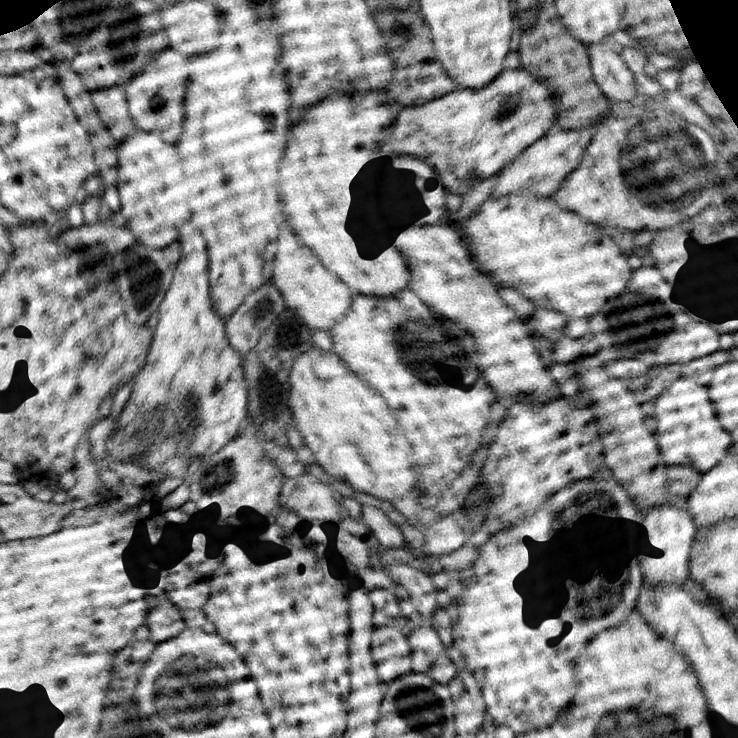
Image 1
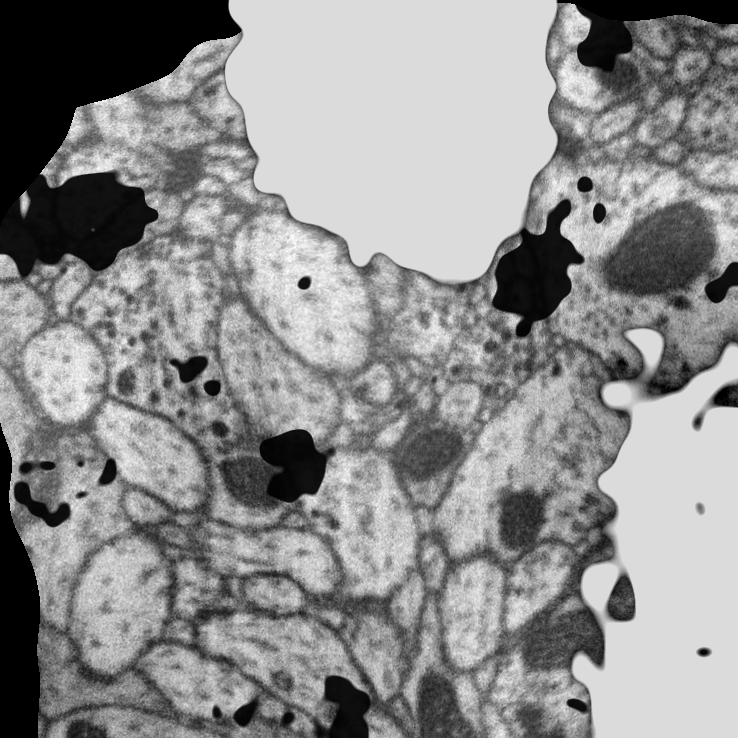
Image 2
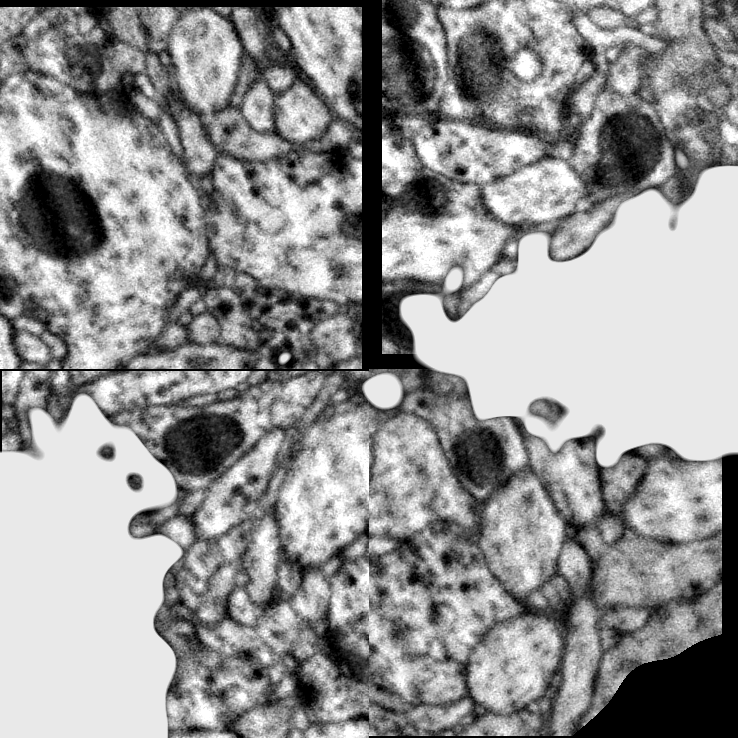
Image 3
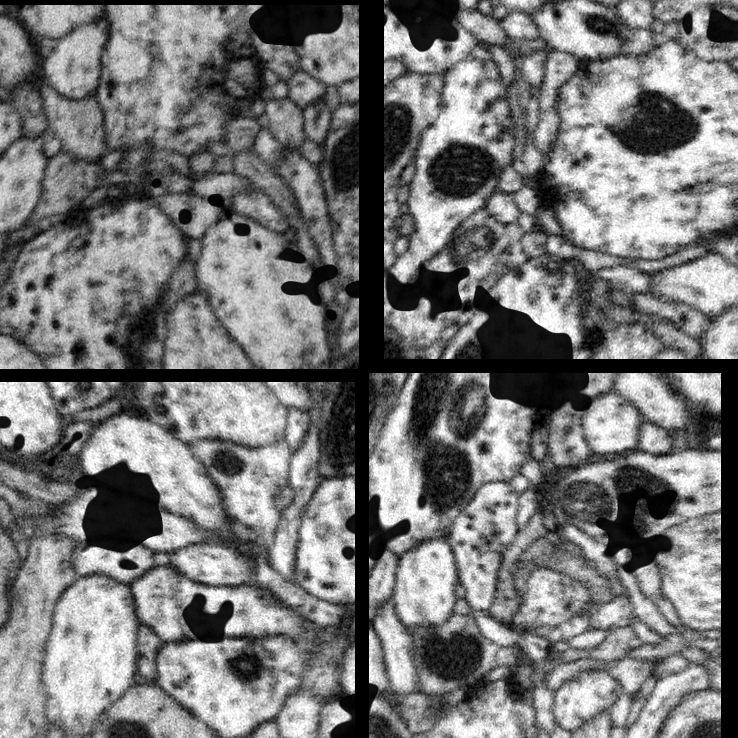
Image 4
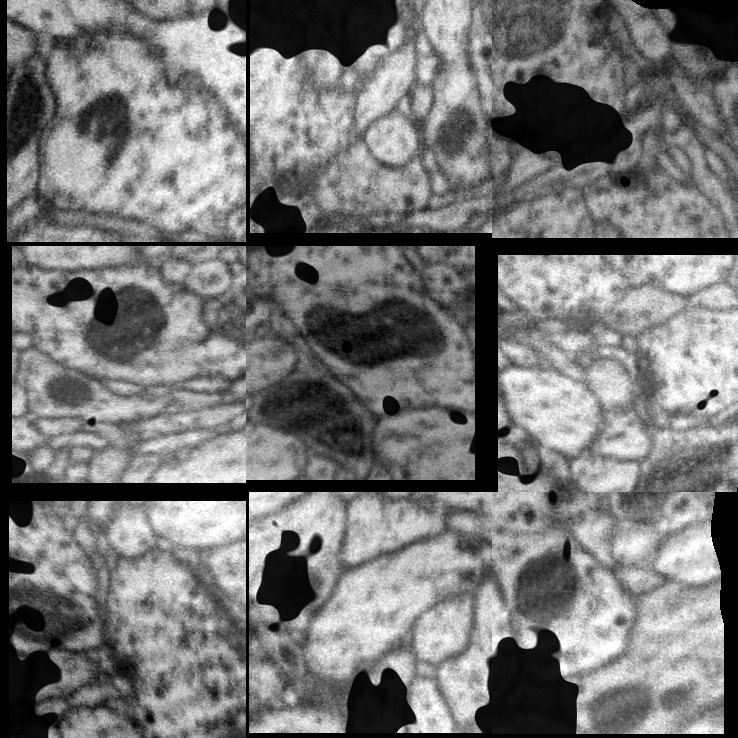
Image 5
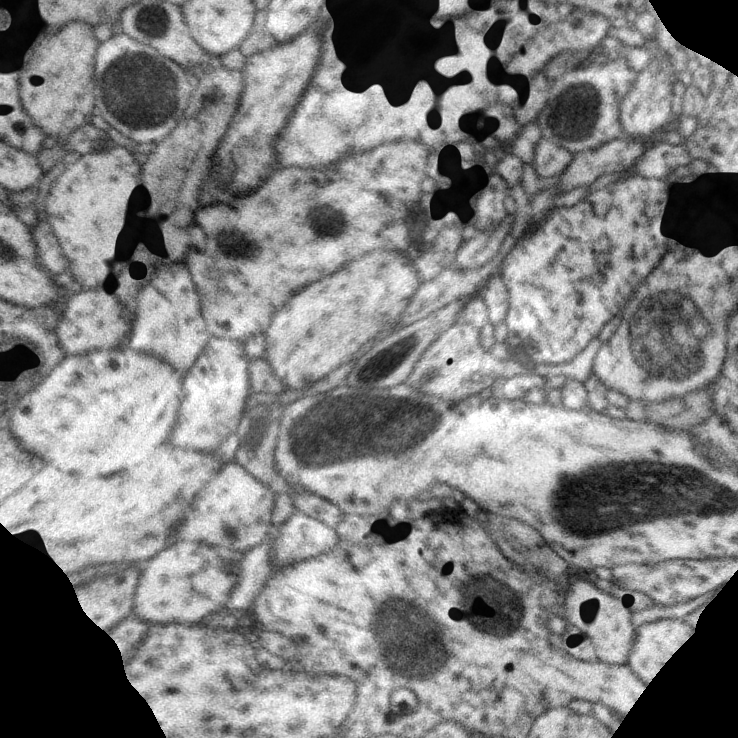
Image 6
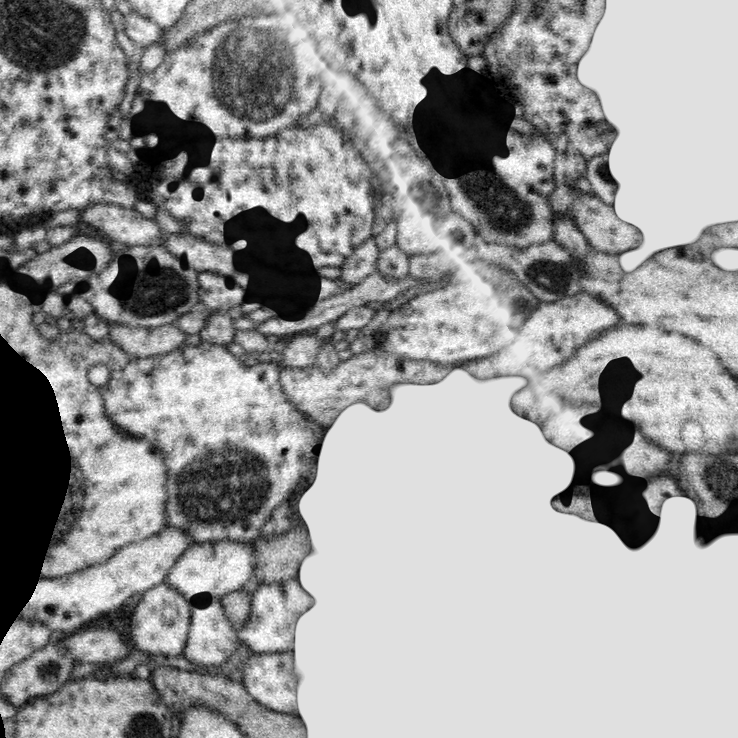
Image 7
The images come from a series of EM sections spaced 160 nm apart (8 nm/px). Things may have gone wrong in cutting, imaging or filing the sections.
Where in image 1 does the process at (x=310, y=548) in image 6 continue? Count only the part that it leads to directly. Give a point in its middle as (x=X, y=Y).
(x=145, y=278)

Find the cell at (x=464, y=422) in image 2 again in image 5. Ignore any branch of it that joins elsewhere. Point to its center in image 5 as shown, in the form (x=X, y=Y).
(x=266, y=362)

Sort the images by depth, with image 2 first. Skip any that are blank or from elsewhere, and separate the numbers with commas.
2, 3, 4, 5, 1, 7, 6

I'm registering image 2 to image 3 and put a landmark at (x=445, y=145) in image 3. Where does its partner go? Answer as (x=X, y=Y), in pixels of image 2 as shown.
(x=566, y=577)

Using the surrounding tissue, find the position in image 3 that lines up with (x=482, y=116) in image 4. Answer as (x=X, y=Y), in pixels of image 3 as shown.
(x=117, y=364)

